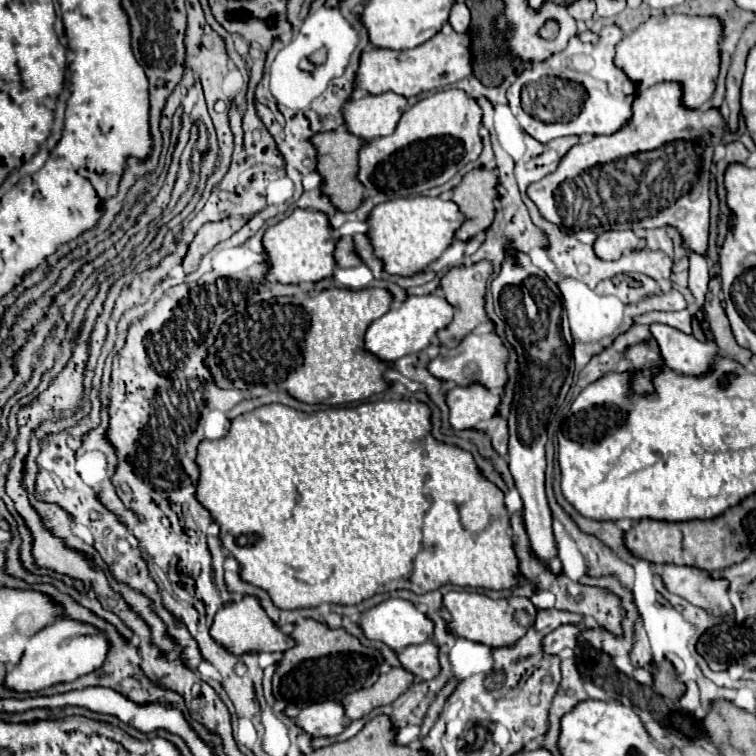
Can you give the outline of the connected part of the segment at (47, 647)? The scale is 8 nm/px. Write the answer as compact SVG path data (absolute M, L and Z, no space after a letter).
M58 619L52 621L52 625L40 629L40 633L32 635L32 641L28 641L28 649L24 651L24 657L20 657L18 665L6 673L4 685L10 691L40 691L56 683L74 681L102 667L106 653L108 653L108 641L104 633L80 621Z

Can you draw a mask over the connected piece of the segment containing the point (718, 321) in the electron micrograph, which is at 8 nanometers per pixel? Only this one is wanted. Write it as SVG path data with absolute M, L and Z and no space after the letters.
M714 277L714 279L710 279L708 293L706 293L706 305L704 305L714 341L722 353L728 353L728 357L736 357L736 361L746 365L746 361L750 361L750 351L736 343L728 317L726 317L724 309L720 307L718 293L720 293L720 281L718 281L718 277Z

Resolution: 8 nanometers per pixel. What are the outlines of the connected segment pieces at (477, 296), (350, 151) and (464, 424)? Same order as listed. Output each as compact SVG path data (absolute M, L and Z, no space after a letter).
M480 261L470 267L452 267L448 273L440 277L440 289L444 291L446 301L454 307L454 319L450 325L440 329L438 339L444 347L456 347L464 335L468 335L472 329L476 329L480 323L486 323L486 313L484 313L484 291L490 281L492 273L492 263L490 261Z
M328 131L312 137L312 145L318 157L318 173L322 175L322 193L330 199L330 203L340 211L354 211L364 199L364 187L356 179L358 171L358 149L364 141L348 131Z
M482 385L450 387L446 391L446 405L450 409L450 427L464 431L476 427L480 421L492 419L500 405L500 395L488 393Z

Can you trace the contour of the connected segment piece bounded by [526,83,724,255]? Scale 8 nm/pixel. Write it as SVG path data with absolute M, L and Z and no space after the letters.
M658 83L640 91L624 129L612 135L594 135L586 143L574 145L560 159L554 173L526 189L526 195L534 201L540 215L554 225L562 225L564 219L568 219L570 225L590 229L598 225L602 229L672 225L680 231L684 249L706 255L710 223L708 169L712 161L706 161L704 149L722 139L724 121L718 109L686 109L680 97L682 89L678 83Z

